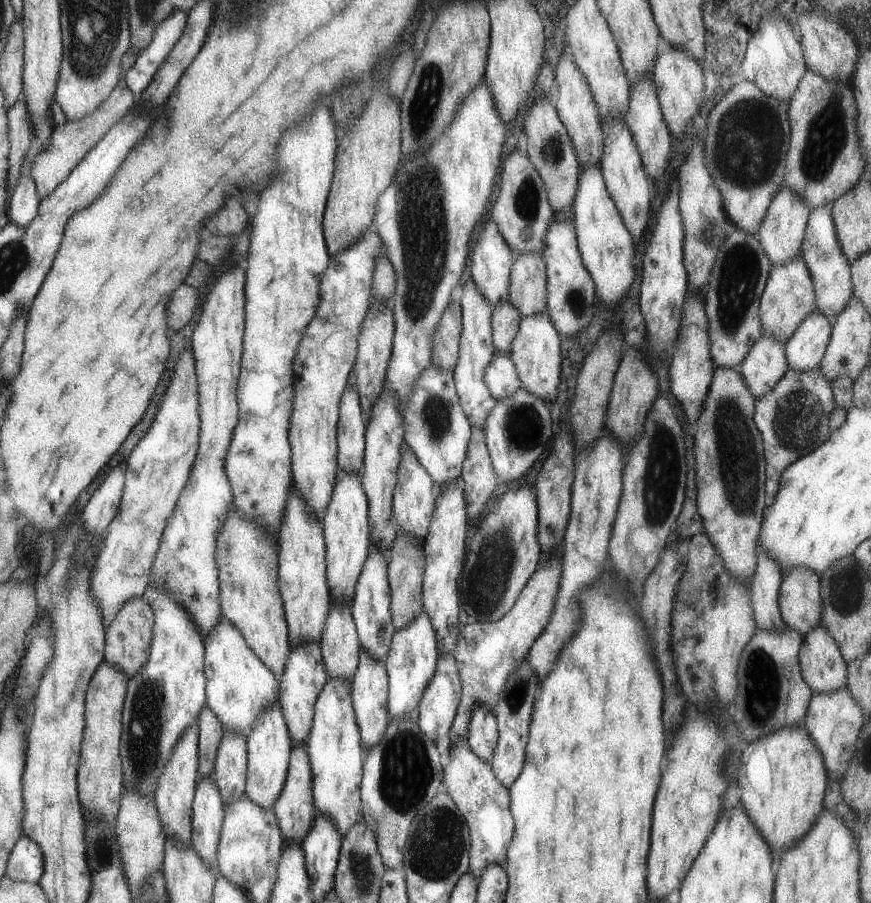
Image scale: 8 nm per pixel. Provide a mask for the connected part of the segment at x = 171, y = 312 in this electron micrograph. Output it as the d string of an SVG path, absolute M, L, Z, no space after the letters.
M186 284L174 290L170 302L166 304L166 318L168 318L170 328L178 330L190 322L198 306L199 296L198 289L186 286Z

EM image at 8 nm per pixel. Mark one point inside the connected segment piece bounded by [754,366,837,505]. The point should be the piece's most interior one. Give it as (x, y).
(793, 418)

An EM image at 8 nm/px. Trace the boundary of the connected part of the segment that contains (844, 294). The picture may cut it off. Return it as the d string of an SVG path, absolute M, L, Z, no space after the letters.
M833 202L811 210L804 240L802 243L802 258L806 262L812 282L814 282L814 302L815 310L826 314L828 318L838 316L846 304L852 300L852 275L851 263L848 258L842 254L842 246L838 246L838 236L834 230L834 216L832 216Z

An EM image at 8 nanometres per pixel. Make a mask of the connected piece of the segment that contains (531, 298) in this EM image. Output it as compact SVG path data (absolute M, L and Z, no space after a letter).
M520 254L510 271L509 301L521 317L547 310L547 264L540 254Z

